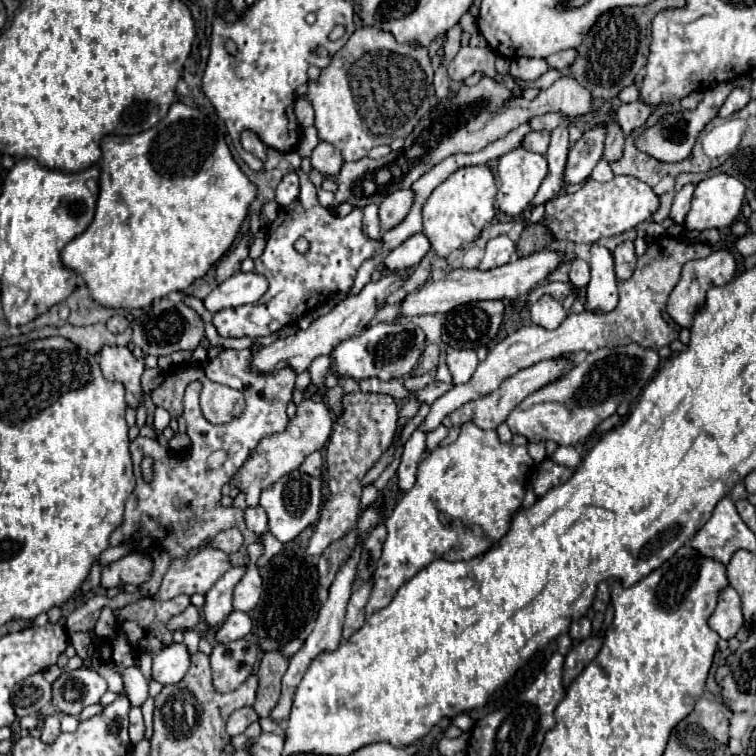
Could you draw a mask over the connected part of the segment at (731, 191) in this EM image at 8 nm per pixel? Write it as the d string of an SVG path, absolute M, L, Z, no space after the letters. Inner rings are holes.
M716 174L702 180L692 198L692 208L686 216L684 226L688 230L726 228L730 226L744 204L746 186L728 174Z

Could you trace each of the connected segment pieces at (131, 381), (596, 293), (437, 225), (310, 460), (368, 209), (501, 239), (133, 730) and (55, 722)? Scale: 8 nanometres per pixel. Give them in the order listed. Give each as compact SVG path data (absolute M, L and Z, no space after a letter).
M104 346L98 352L100 368L106 380L122 382L126 388L126 402L132 408L138 408L142 398L140 376L144 372L144 362L134 358L126 346Z
M590 246L592 278L586 288L586 310L610 312L618 304L618 288L614 274L614 256L606 246Z
M464 166L450 174L440 186L434 188L430 198L422 208L424 232L432 244L436 256L450 256L454 250L474 242L482 226L488 226L494 218L494 198L496 198L496 178L488 166Z
M312 452L312 454L302 462L302 466L300 466L300 470L302 470L304 474L316 476L316 478L320 478L322 468L324 468L324 462L322 462L322 454L320 454L320 452Z
M368 204L362 208L364 212L364 230L366 230L366 236L368 238L374 238L374 240L380 240L382 238L382 232L380 232L380 220L378 220L378 206L374 204Z
M496 236L492 240L488 240L486 244L486 254L480 262L480 270L490 270L502 264L508 264L512 252L516 250L516 244L508 238L508 236Z
M132 708L130 710L130 740L132 744L136 744L142 738L144 738L144 718L140 708Z
M50 714L44 720L44 728L42 728L42 738L40 740L46 742L46 744L54 744L58 734L60 734L60 716L58 714Z

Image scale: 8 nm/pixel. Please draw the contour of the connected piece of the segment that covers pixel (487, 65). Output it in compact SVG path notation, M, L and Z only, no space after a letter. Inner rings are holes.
M464 46L456 54L456 58L448 64L448 76L454 82L462 82L464 78L468 78L468 76L472 76L474 72L480 70L486 76L494 78L494 74L496 74L494 58L496 58L496 54L488 46L478 46L478 48Z

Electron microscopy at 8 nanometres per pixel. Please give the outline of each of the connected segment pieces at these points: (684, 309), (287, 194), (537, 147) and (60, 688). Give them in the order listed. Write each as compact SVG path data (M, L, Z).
M718 250L718 252L710 254L708 258L686 262L678 284L672 288L672 292L668 296L668 304L666 304L668 314L674 318L674 322L678 326L690 330L690 326L694 322L694 314L698 312L698 308L702 306L702 302L706 298L706 290L710 290L710 286L724 286L726 282L730 282L734 278L734 274L736 274L736 262L728 250Z
M288 172L282 182L276 188L276 202L280 206L288 206L290 202L294 202L294 198L298 198L298 190L300 190L300 182L298 182L298 174L296 172Z
M542 130L542 132L530 132L524 138L524 142L522 142L522 146L526 150L538 152L538 154L544 154L548 150L548 144L550 144L550 132L546 132L546 130Z
M82 666L78 670L64 672L52 684L52 706L60 714L78 716L82 708L100 702L106 690L106 680L96 670Z

